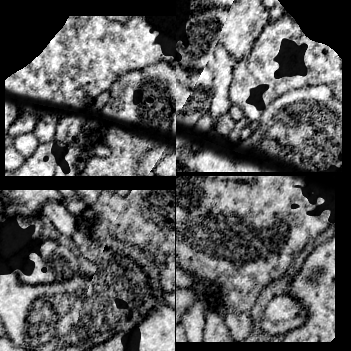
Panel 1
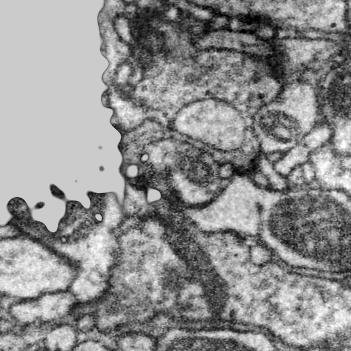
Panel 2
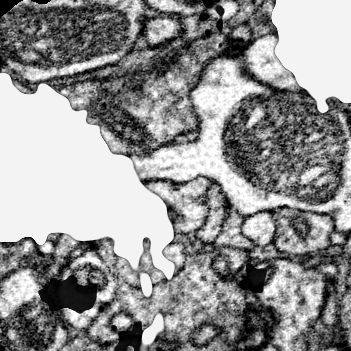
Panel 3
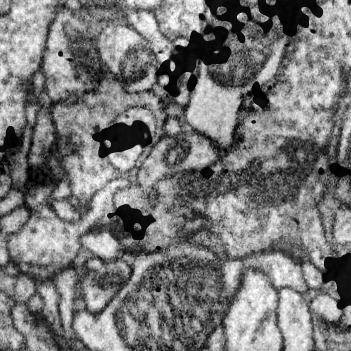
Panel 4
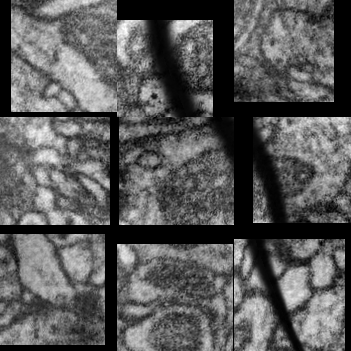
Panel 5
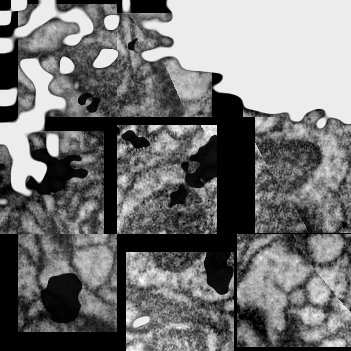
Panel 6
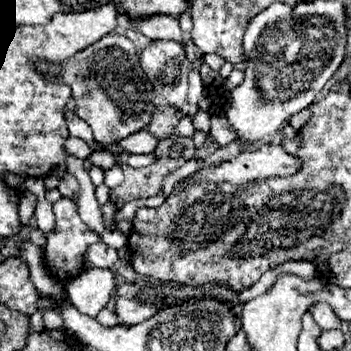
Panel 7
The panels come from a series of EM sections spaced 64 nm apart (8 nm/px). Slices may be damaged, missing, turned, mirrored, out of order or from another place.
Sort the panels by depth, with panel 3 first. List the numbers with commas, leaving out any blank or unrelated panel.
3, 2, 4, 1, 7, 6, 5

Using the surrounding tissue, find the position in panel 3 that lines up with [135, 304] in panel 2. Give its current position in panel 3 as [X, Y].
[165, 64]

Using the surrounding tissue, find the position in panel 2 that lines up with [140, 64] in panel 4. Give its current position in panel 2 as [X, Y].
[283, 129]

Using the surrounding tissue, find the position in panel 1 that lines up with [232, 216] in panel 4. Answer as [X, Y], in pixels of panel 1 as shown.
[184, 235]

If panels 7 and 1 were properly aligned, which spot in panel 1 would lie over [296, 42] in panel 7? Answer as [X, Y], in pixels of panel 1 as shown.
[317, 132]

